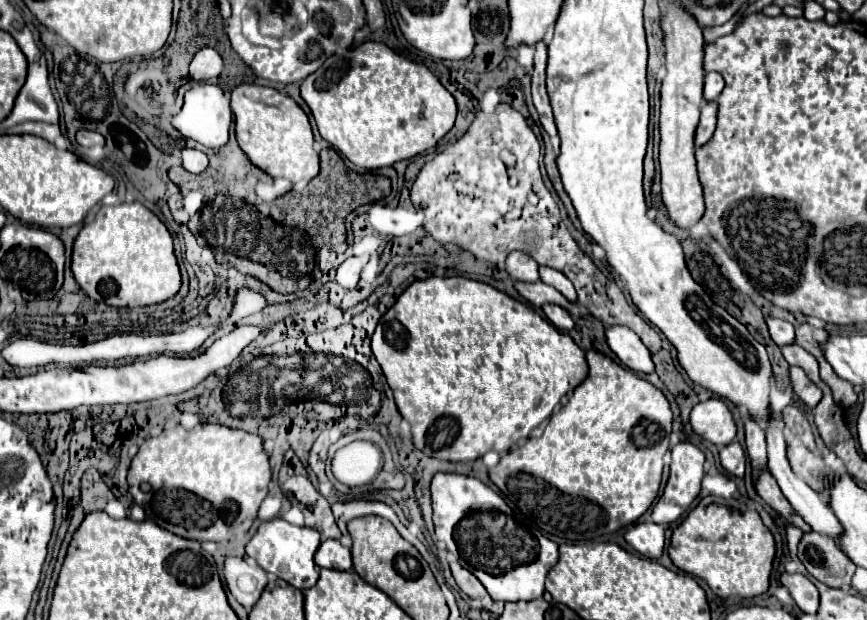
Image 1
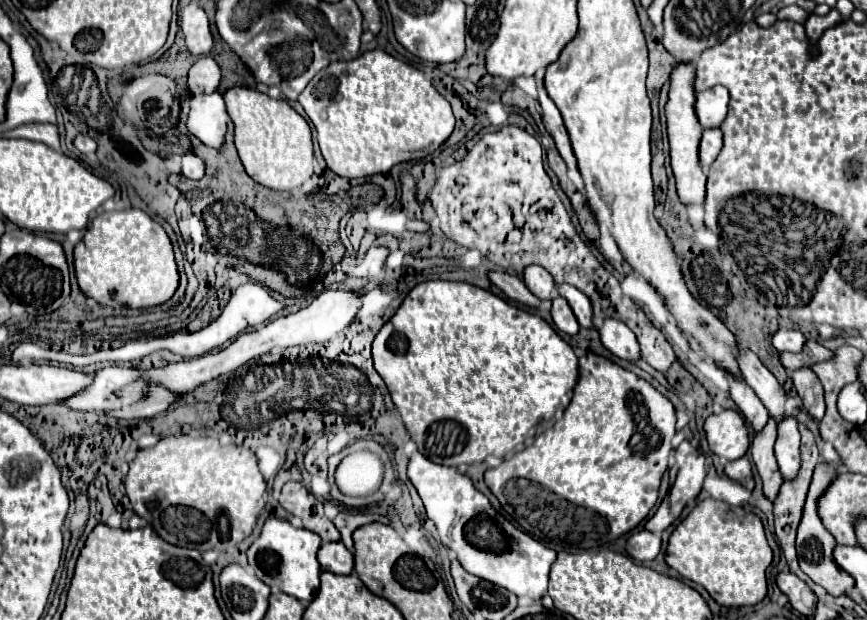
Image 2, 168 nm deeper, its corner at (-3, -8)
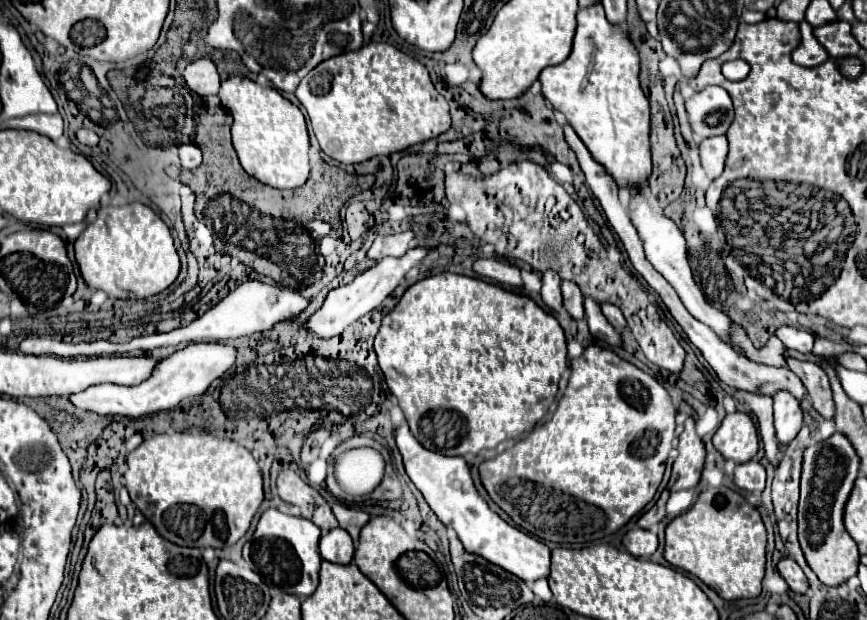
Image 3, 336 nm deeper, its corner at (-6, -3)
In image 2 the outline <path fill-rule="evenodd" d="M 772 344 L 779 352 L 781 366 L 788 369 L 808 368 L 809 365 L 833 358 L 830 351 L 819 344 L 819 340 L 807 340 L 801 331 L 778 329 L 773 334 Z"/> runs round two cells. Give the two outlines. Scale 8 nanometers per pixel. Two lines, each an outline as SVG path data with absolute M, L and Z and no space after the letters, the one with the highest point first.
M778 329L773 334L772 344L778 352L800 353L808 340L801 331Z
M809 340L800 353L779 352L781 366L788 369L808 368L809 365L832 359L834 351L819 344L819 340Z

